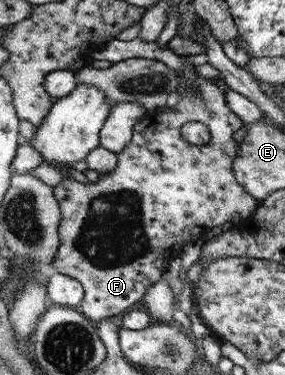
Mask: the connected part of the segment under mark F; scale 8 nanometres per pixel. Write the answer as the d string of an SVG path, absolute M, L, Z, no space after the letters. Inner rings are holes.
M187 64L180 68L179 72L185 76L185 92L178 96L175 107L167 107L160 112L148 110L141 117L134 125L130 142L117 154L117 167L112 172L109 172L107 175L101 175L95 182L91 183L81 184L75 181L74 178L66 178L54 187L54 195L59 201L60 208L62 208L63 220L59 226L62 242L51 264L59 274L70 275L71 278L78 279L83 284L86 296L80 304L80 310L82 310L82 314L85 314L86 317L93 319L95 322L108 317L119 319L124 312L136 307L145 295L146 290L148 290L148 286L162 279L162 272L164 272L162 268L166 268L166 262L170 258L178 256L176 252L180 252L180 248L194 243L194 240L196 240L196 228L223 227L225 224L228 224L230 218L240 218L241 222L243 222L248 218L254 217L260 206L260 199L257 199L254 195L249 195L244 186L235 177L234 164L239 154L239 142L234 140L234 132L238 132L244 125L243 119L231 109L227 100L224 100L224 92L218 86L214 86L212 82L208 82L208 80L204 80L204 78L199 76L196 66ZM195 88L200 90L200 97L195 96ZM187 122L206 124L211 132L211 139L203 145L190 144L181 133L182 126Z

